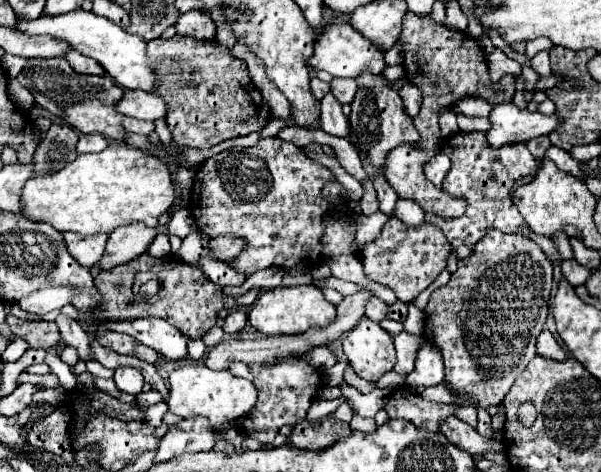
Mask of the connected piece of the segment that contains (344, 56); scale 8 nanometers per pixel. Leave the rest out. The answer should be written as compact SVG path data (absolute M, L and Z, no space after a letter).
M327 23L321 29L321 35L315 41L315 51L309 57L309 65L317 71L327 71L333 77L357 77L363 71L371 71L375 75L383 73L385 69L385 59L383 53L367 39L361 37L349 23Z

